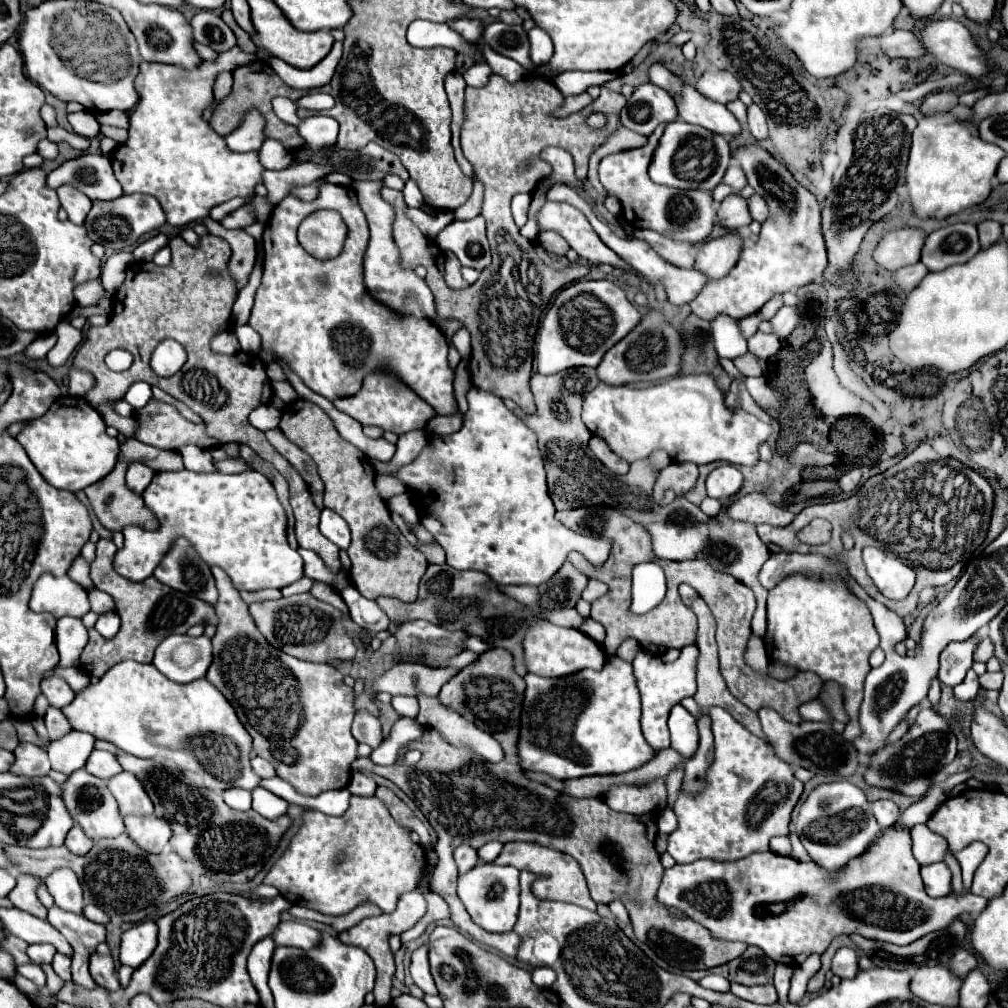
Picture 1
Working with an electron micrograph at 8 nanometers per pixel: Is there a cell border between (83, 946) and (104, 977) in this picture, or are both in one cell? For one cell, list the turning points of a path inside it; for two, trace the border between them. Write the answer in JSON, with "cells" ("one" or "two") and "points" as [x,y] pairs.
{"cells":"two","points":[[96,986],[95,981],[93,981],[93,978],[89,973],[89,959],[90,956],[93,954],[93,951],[101,943],[106,942]]}

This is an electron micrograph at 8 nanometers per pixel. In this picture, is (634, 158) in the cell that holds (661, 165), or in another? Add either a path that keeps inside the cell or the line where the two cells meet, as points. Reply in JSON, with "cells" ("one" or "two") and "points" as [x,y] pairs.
{"cells":"two","points":[[666,124],[663,136],[659,141],[659,146],[655,149],[653,160],[648,168],[651,181],[675,189],[698,190],[698,192],[709,193]]}

